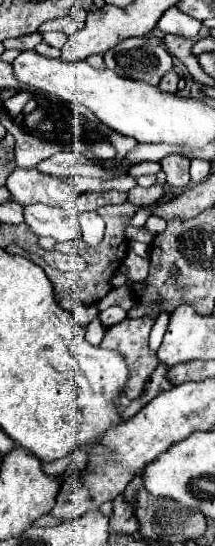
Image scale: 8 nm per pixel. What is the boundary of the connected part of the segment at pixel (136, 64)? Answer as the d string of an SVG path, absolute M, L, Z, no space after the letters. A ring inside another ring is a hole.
M149 37L123 41L117 49L109 49L103 59L107 69L117 75L139 79L149 85L159 85L161 77L173 67L171 53L161 43L153 43Z

